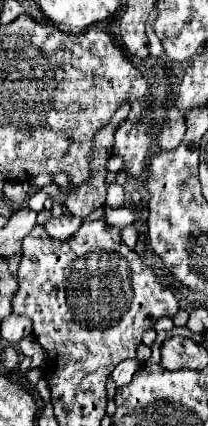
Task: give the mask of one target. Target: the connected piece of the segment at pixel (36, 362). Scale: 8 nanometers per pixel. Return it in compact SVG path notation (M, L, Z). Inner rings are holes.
M27 336L27 338L23 338L23 340L19 342L19 350L21 350L25 356L31 358L31 366L29 366L29 370L39 368L39 366L45 362L45 350L41 348L41 344L37 342L35 336Z

